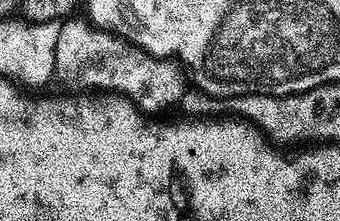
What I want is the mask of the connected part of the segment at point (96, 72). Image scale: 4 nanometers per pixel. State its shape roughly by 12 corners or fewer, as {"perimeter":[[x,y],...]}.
{"perimeter":[[87,18],[61,22],[54,79],[115,93],[149,116],[186,75]]}

